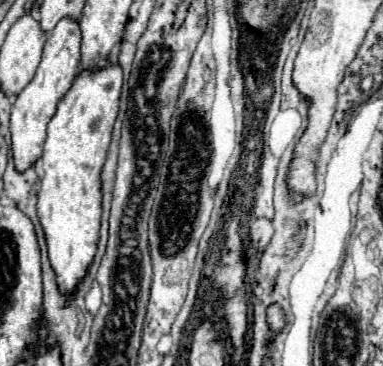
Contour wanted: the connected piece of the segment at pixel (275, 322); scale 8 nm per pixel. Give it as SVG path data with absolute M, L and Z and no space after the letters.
M271 305L271 307L267 309L267 321L269 321L269 325L271 325L271 329L273 329L273 331L283 329L283 325L285 325L285 315L283 315L281 307Z

